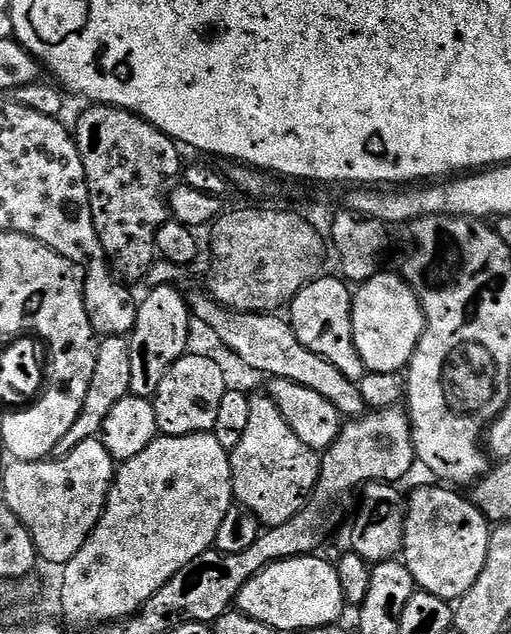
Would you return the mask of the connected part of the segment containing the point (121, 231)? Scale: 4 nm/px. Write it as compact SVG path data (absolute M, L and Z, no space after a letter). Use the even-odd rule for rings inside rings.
M109 104L89 106L77 120L75 139L79 158L83 158L95 234L99 234L114 273L124 283L136 285L136 280L152 270L157 231L171 219L167 185L169 176L182 171L182 149L176 140L141 116Z

